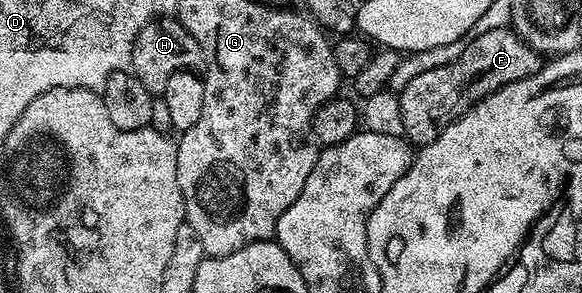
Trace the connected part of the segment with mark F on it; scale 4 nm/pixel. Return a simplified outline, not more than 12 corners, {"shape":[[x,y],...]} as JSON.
{"shape":[[511,27],[398,90],[402,136],[445,127],[545,64]]}

